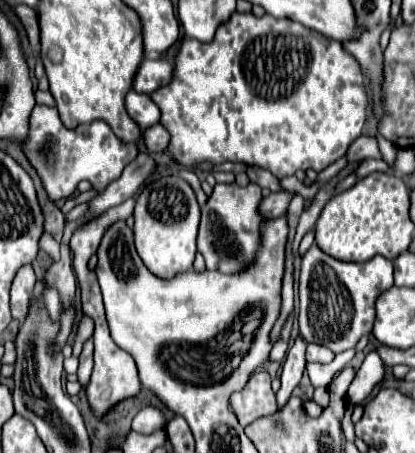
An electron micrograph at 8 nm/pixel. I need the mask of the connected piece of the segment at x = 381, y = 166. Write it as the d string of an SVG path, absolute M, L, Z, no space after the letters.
M366 158L360 163L354 173L358 179L361 179L374 172L387 172L388 169L388 164L382 159Z

